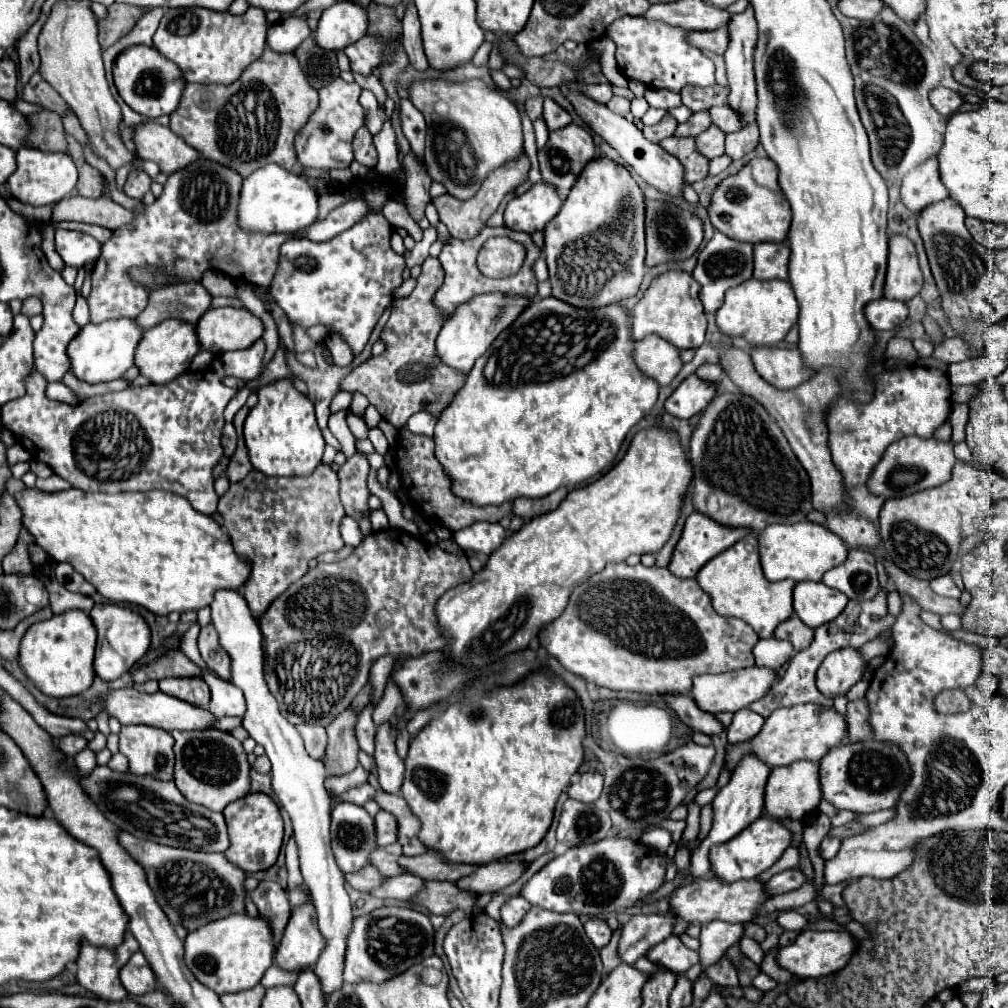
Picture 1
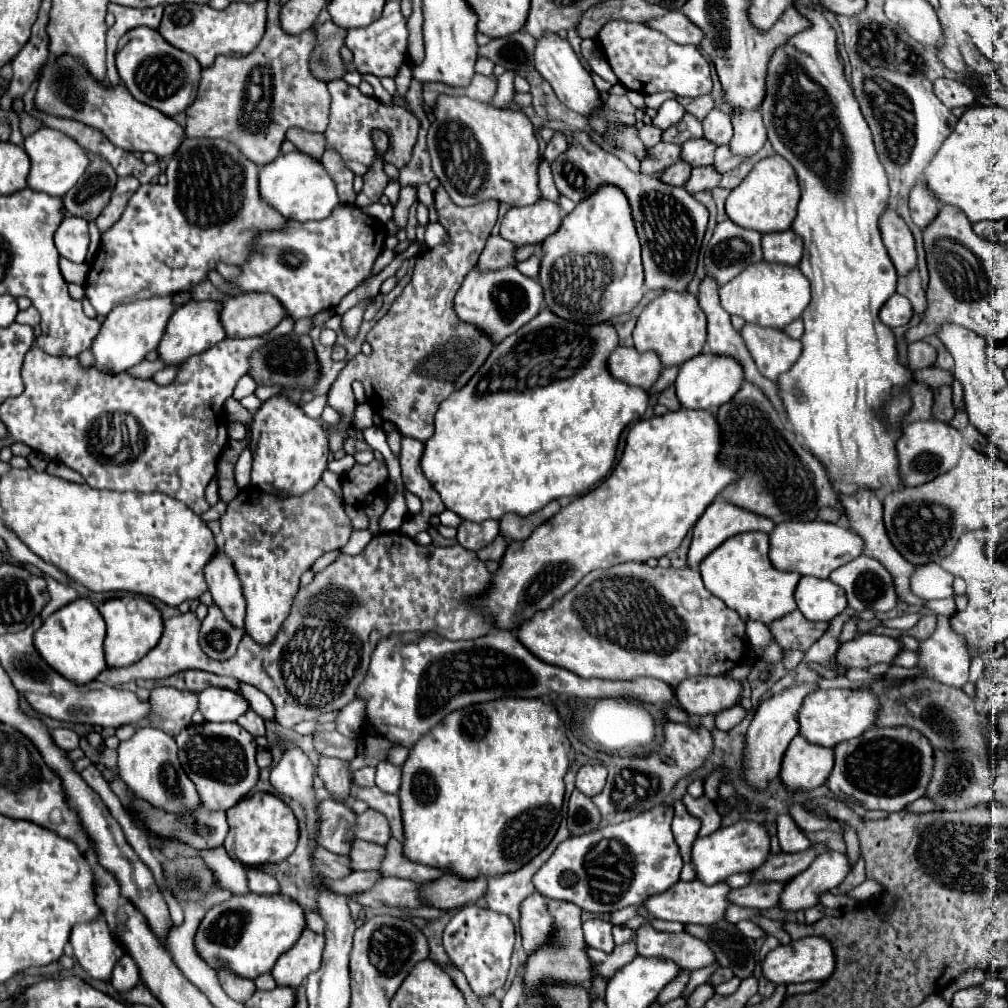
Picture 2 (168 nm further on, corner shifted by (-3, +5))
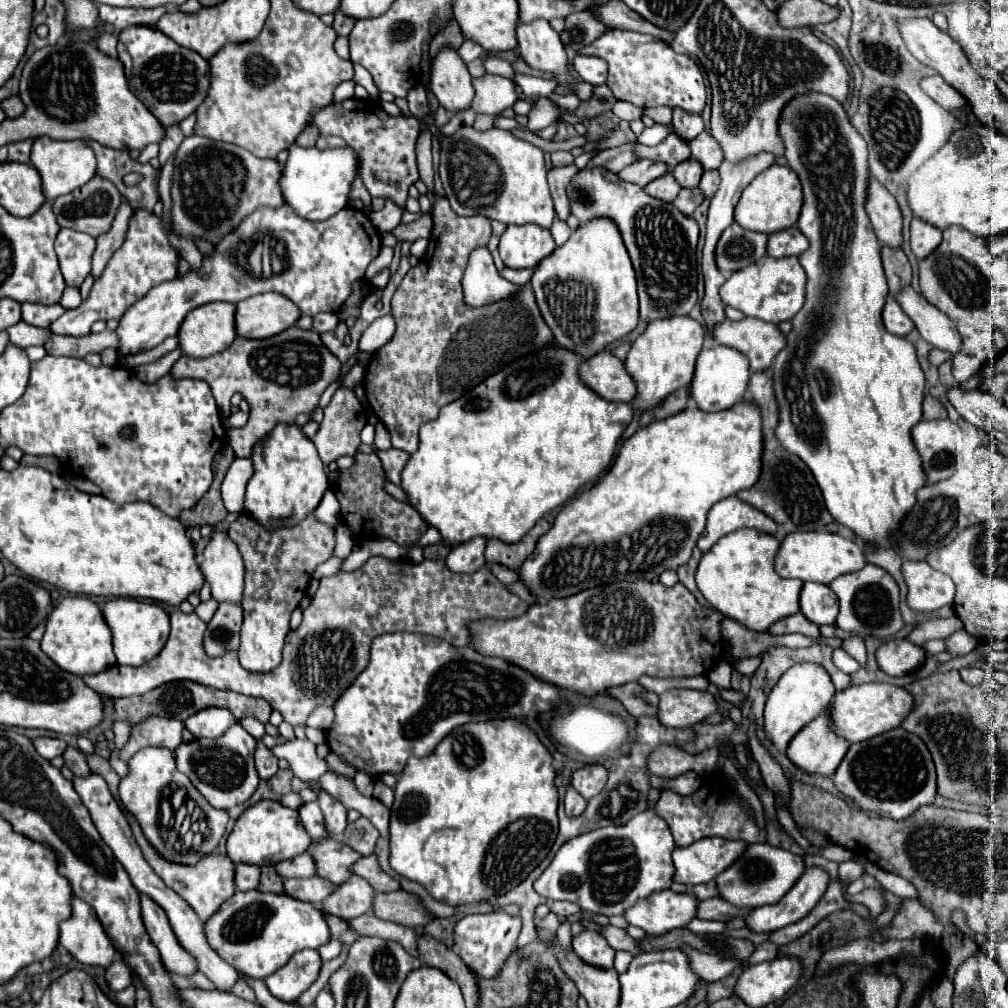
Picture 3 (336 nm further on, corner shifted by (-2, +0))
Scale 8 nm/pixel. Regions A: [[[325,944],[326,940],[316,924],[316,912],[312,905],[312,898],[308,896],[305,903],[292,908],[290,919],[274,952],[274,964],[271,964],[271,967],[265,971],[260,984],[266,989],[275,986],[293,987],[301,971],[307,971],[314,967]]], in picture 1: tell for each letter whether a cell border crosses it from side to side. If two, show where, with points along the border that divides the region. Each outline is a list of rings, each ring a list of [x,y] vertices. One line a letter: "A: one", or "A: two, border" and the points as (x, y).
A: two, border (274, 964), (285, 969), (298, 969), (300, 971)

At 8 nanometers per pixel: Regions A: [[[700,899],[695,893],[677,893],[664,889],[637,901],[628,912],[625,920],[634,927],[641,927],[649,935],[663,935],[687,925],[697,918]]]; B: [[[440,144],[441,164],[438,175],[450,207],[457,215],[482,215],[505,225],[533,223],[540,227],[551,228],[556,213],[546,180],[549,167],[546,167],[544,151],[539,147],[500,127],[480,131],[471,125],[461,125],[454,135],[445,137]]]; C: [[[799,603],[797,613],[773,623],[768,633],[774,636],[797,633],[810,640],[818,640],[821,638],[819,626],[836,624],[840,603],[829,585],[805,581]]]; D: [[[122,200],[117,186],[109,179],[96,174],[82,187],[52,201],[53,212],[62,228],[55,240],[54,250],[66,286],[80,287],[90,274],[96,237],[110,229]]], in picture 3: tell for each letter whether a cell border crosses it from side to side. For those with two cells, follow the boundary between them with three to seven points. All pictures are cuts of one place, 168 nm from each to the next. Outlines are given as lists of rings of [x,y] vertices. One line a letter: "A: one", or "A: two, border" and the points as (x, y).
A: one
B: one
C: two, border (799, 611), (809, 620), (818, 626)
D: two, border (62, 228), (67, 227), (80, 230), (95, 238)

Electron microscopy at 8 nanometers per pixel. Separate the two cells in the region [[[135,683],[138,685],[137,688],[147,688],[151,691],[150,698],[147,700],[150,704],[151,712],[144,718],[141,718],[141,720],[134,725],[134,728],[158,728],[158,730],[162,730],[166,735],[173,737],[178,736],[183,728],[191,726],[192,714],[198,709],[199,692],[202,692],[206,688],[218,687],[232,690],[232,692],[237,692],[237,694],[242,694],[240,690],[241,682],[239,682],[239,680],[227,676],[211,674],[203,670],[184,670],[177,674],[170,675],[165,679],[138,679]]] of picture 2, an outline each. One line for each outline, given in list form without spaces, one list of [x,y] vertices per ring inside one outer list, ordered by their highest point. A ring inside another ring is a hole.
[[[184,670],[177,674],[170,675],[165,679],[138,679],[135,683],[138,685],[137,688],[147,688],[149,691],[161,686],[199,694],[199,692],[202,692],[206,688],[218,687],[232,690],[232,692],[237,692],[237,694],[242,694],[240,690],[241,682],[239,682],[239,680],[227,676],[211,674],[203,670]]]
[[[159,686],[151,690],[149,697],[151,712],[134,725],[135,729],[158,728],[175,737],[191,726],[192,714],[198,709],[198,694]]]

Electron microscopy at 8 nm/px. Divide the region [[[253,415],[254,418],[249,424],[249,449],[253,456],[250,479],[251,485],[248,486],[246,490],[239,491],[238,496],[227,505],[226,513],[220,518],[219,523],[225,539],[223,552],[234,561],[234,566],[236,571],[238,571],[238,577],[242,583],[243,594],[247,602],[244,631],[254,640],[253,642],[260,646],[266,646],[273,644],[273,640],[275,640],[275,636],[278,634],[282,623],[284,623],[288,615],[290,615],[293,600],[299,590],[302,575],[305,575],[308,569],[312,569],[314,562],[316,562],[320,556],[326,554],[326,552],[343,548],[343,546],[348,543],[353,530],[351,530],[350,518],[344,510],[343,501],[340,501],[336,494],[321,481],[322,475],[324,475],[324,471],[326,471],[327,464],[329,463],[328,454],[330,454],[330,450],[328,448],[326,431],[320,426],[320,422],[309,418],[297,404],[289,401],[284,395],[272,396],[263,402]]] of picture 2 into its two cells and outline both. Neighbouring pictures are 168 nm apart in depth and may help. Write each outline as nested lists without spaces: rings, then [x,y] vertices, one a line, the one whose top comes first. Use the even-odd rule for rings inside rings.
[[[274,395],[262,403],[254,418],[249,424],[249,449],[252,452],[253,462],[250,484],[264,493],[300,497],[310,491],[317,482],[321,482],[322,475],[327,469],[328,438],[326,431],[318,420],[309,418],[303,410],[284,395]]]
[[[322,481],[300,497],[264,493],[250,485],[246,490],[239,491],[238,496],[227,505],[226,513],[219,523],[225,539],[223,552],[234,561],[247,602],[244,631],[260,646],[273,644],[282,623],[290,615],[302,575],[312,569],[314,562],[326,552],[343,548],[353,532],[343,501]]]

